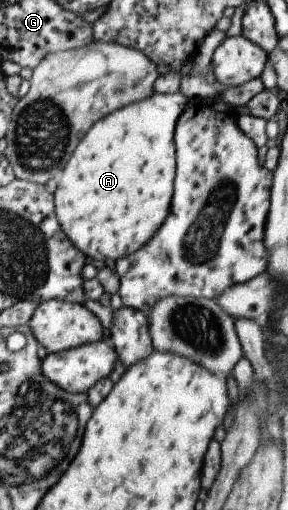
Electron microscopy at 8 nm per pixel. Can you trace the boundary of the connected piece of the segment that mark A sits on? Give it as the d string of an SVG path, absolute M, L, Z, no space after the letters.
M179 91L173 94L156 94L152 93L146 99L128 104L123 108L110 112L108 115L98 119L82 137L82 141L76 145L72 157L68 158L66 165L62 168L61 175L57 182L57 189L53 193L53 210L55 213L58 227L64 232L69 242L74 248L80 250L85 257L92 261L106 261L112 259L116 261L118 258L127 256L146 245L150 238L158 231L162 222L166 219L170 209L170 200L173 192L173 177L175 176L175 147L173 142L174 128L178 116L184 111L186 105L192 102Z

